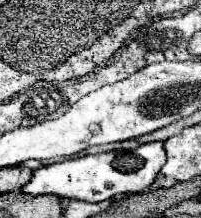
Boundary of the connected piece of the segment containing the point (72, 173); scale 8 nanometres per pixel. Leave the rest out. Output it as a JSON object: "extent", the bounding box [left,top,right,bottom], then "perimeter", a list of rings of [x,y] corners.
{"extent":[21,142,167,202],"perimeter":[[[163,142],[143,144],[143,146],[139,146],[135,150],[127,150],[127,152],[113,150],[113,152],[89,154],[89,156],[81,156],[81,158],[69,158],[69,160],[63,160],[57,164],[47,164],[47,166],[33,170],[33,178],[21,188],[21,192],[29,194],[29,196],[55,194],[61,198],[103,202],[117,194],[147,190],[153,184],[153,180],[157,178],[165,160],[167,160],[167,156],[163,150]]]}

